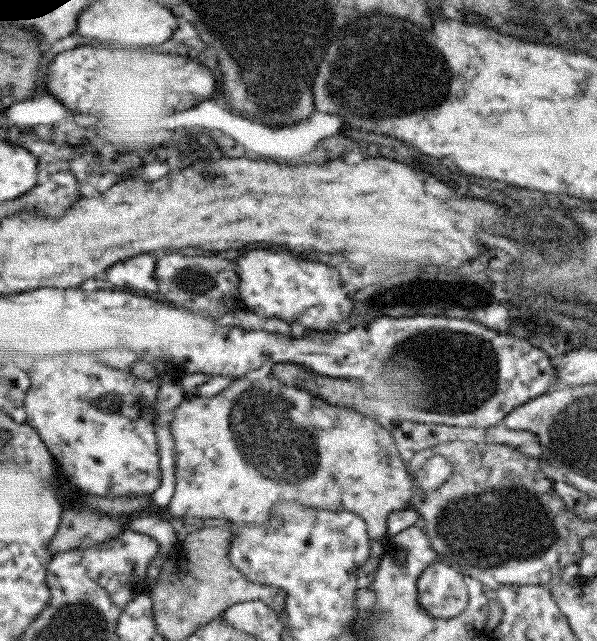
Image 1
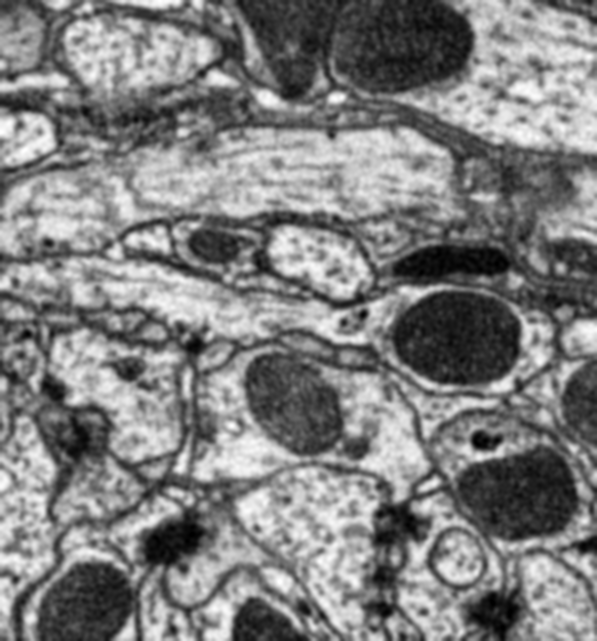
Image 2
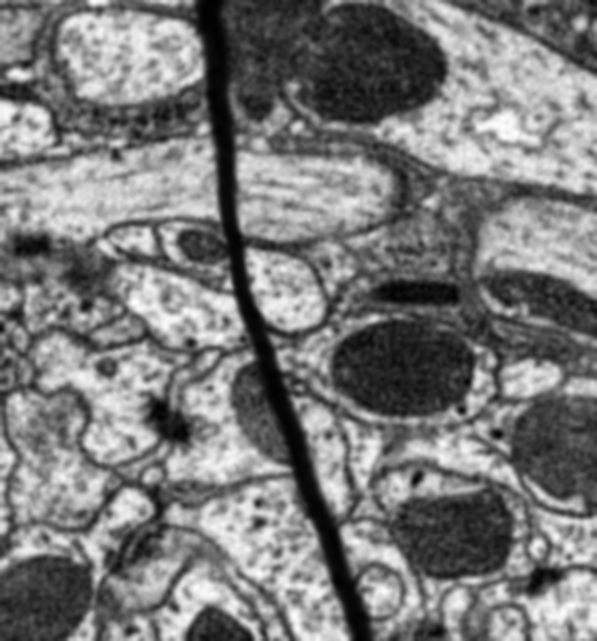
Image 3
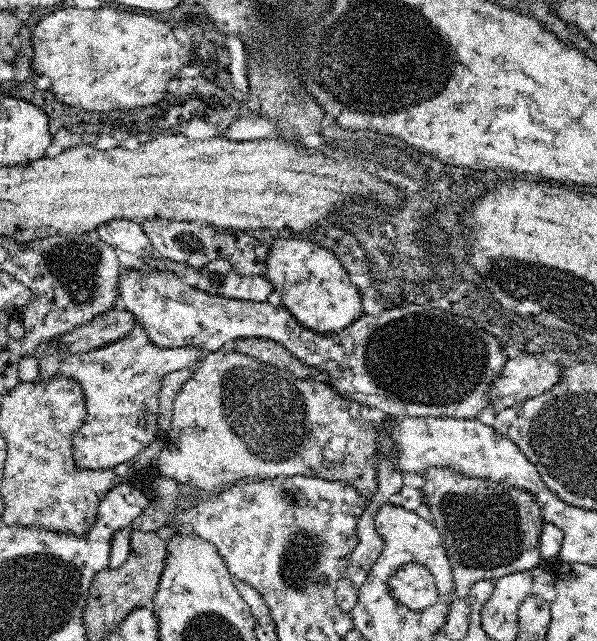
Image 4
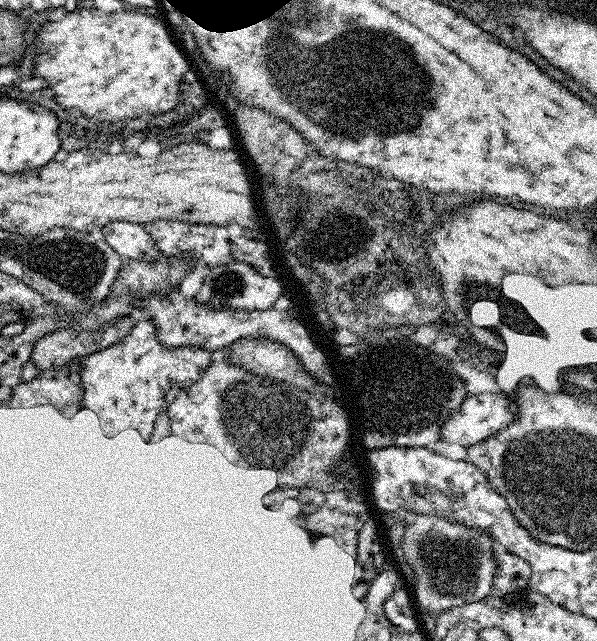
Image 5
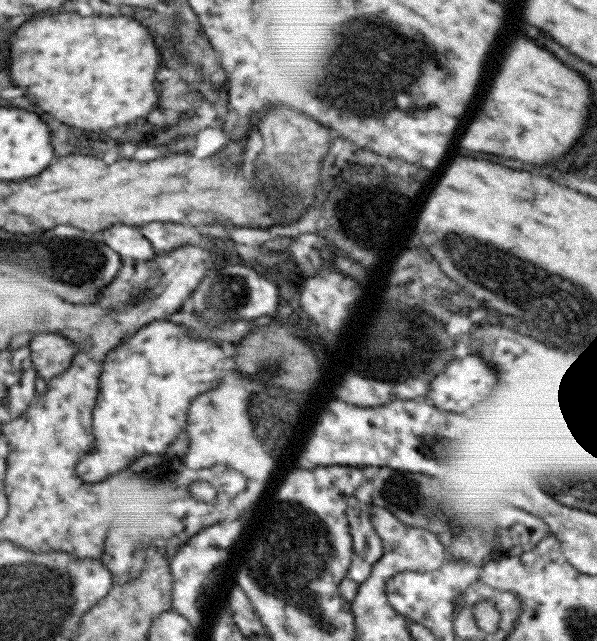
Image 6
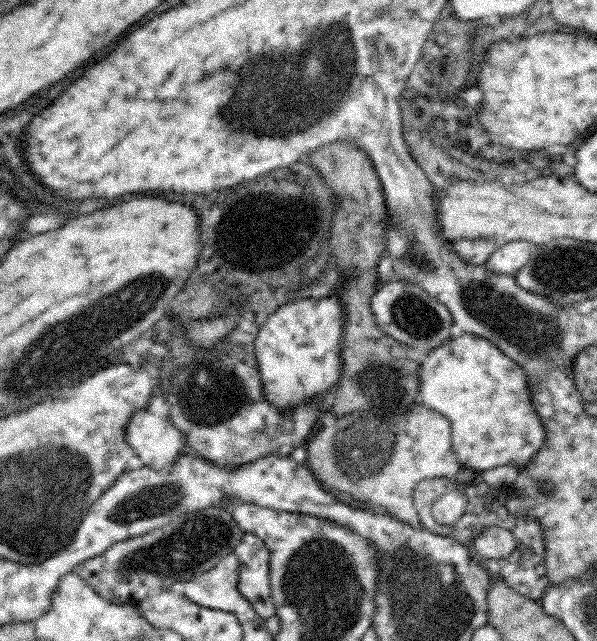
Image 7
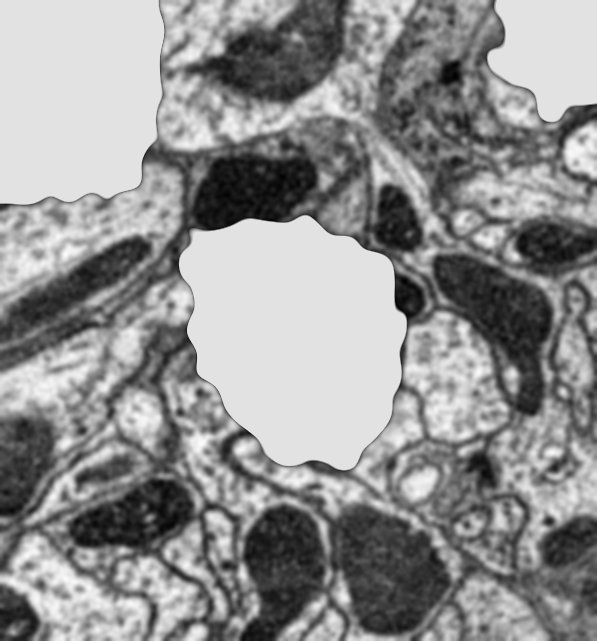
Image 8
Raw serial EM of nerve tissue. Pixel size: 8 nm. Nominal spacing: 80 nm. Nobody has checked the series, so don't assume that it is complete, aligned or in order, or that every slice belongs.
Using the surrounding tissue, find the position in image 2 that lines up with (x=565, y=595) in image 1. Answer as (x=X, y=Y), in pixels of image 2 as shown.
(x=585, y=562)

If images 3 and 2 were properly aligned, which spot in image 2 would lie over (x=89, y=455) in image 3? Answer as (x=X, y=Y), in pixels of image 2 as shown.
(x=117, y=459)

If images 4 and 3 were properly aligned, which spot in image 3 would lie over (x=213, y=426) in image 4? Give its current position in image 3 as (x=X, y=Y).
(x=226, y=427)

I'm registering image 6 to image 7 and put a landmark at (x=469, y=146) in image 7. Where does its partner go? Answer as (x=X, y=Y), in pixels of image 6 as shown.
(x=155, y=127)

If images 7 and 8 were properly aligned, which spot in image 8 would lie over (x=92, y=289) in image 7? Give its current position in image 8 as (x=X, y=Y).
(x=69, y=250)

